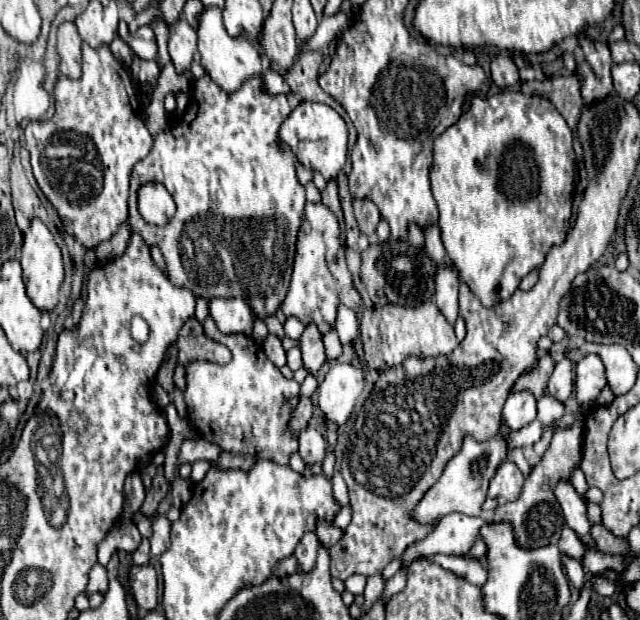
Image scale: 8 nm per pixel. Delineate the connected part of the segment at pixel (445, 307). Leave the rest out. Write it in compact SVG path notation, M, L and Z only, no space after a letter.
M439 265L435 277L435 305L445 315L445 319L449 319L449 323L455 323L455 319L459 317L458 294L457 271L451 265Z

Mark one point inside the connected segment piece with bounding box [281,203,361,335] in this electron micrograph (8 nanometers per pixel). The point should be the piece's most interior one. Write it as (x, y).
(321, 282)

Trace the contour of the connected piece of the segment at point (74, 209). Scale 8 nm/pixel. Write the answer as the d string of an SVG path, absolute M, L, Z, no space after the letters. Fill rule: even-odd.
M83 43L83 77L73 81L59 75L55 83L55 101L53 119L31 121L25 127L33 177L61 217L65 231L79 239L87 249L95 249L103 239L109 239L123 223L127 223L129 173L131 167L149 153L153 139L145 127L135 81L107 47L93 49Z

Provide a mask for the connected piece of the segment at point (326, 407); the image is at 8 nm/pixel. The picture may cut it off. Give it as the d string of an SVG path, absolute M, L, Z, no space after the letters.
M333 363L325 381L319 385L319 407L325 417L345 425L353 413L355 401L365 385L365 375L349 363Z

